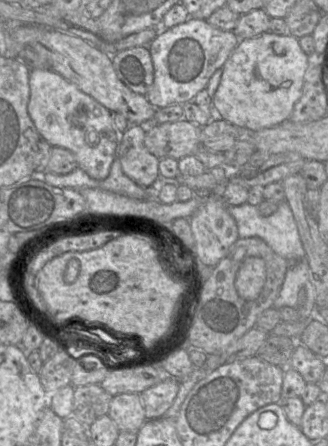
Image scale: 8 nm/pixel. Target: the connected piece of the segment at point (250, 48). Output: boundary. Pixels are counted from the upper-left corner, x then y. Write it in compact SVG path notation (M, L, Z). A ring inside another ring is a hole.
M267 31L254 38L240 40L222 67L220 84L213 96L215 115L252 131L277 126L289 120L295 103L302 95L304 76L310 65L310 56L301 49L298 38L292 35L276 35Z

